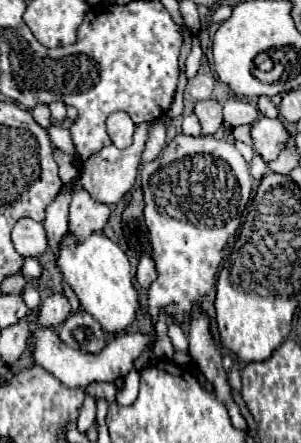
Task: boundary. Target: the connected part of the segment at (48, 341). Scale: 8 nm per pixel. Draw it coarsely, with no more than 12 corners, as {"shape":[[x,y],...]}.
{"shape":[[54,328],[32,330],[32,356],[64,386],[126,376],[150,334],[108,340],[98,354],[64,344]]}

